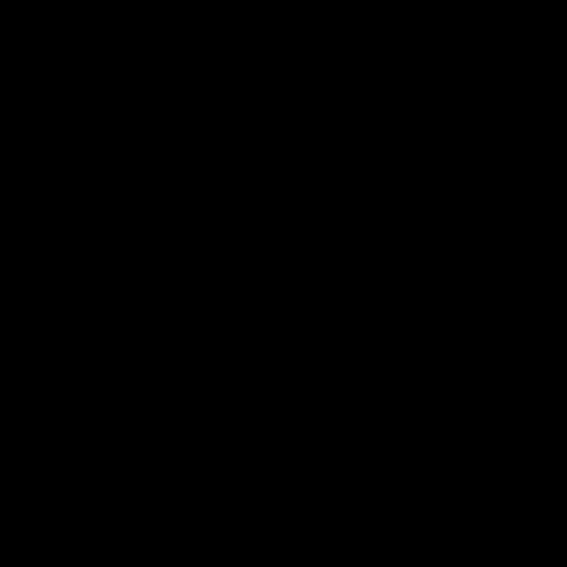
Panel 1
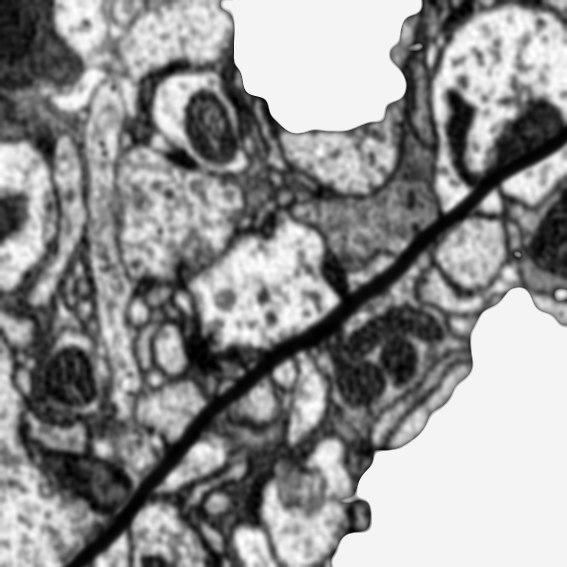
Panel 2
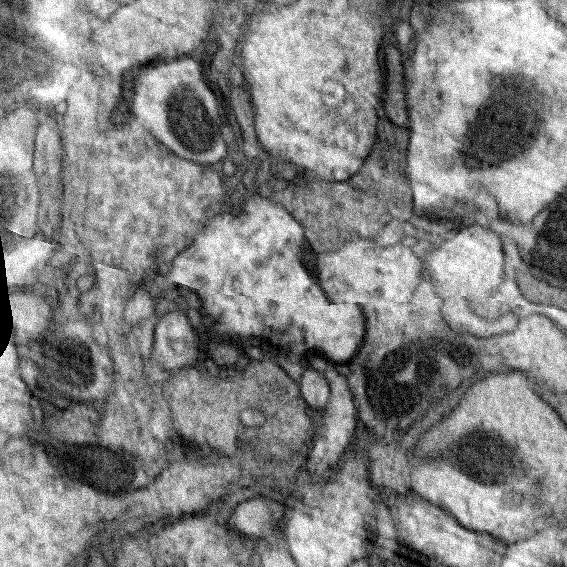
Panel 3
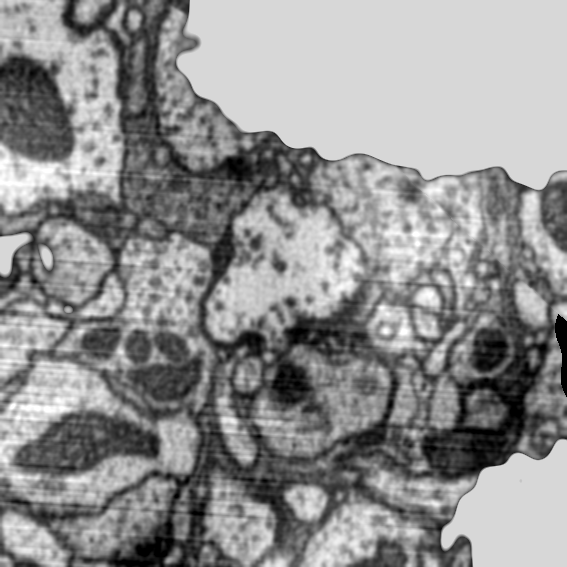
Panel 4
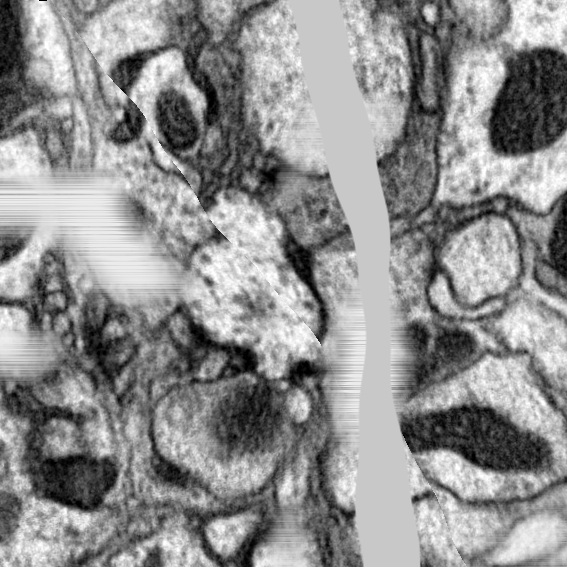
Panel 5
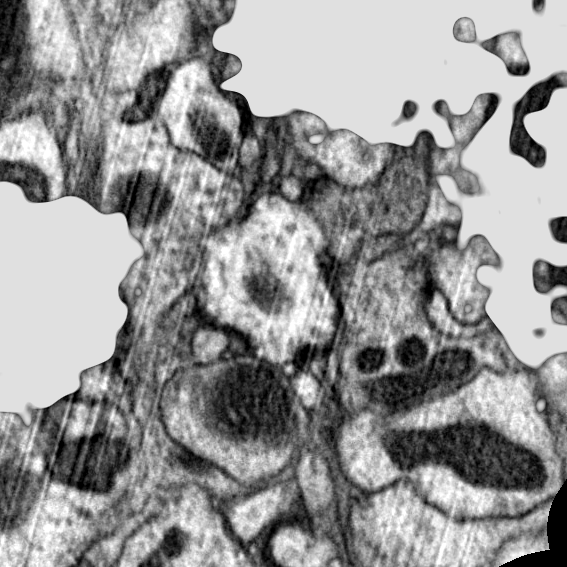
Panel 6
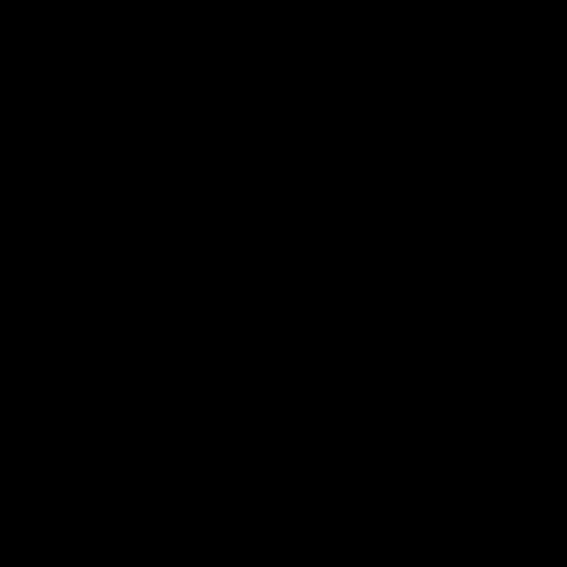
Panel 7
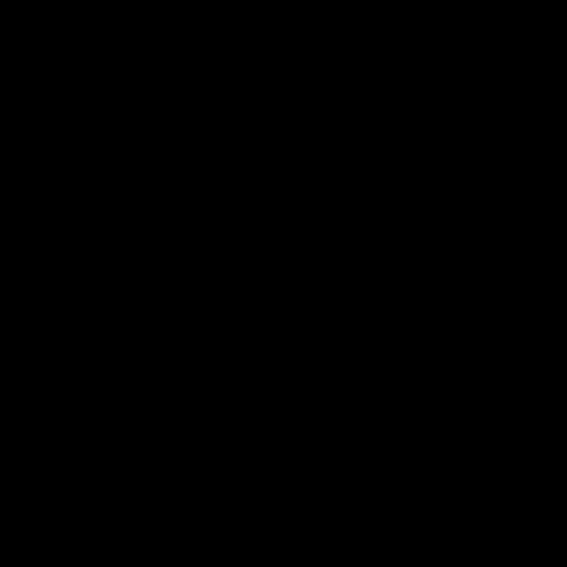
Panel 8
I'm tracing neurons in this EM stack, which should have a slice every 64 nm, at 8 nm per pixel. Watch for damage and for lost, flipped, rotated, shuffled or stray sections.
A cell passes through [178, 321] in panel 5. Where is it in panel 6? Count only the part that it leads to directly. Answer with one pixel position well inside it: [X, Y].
[188, 305]

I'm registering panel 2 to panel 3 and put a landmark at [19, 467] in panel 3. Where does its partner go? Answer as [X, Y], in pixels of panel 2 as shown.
[16, 477]

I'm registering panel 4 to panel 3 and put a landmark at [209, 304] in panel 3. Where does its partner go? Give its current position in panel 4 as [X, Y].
[356, 289]

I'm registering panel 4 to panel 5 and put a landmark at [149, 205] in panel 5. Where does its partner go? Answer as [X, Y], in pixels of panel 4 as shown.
[383, 174]

